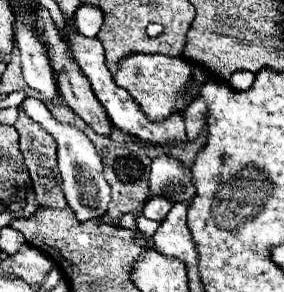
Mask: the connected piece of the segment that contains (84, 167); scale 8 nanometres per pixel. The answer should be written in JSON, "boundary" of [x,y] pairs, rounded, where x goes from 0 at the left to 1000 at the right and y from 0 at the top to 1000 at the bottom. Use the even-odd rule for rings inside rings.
{"boundary":[[[85,339],[70,373],[85,373],[85,387],[106,408],[120,408],[127,421],[141,421],[162,449],[176,449],[176,462],[190,462],[190,476],[204,490],[204,572],[211,572],[211,599],[218,599],[218,654],[225,654],[239,709],[261,723],[268,750],[310,757],[310,750],[338,750],[338,743],[366,736],[380,716],[380,695],[387,695],[387,640],[359,592],[359,545],[338,524],[324,483],[289,449],[268,449],[268,435],[204,421],[183,401],[183,387],[162,373],[162,360],[134,339]]]}

